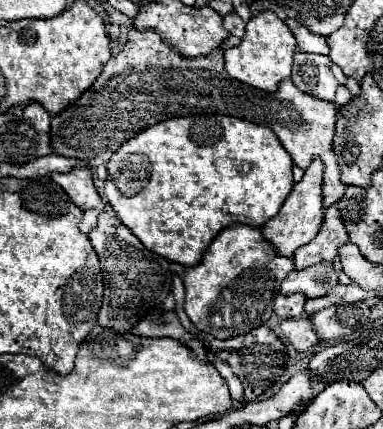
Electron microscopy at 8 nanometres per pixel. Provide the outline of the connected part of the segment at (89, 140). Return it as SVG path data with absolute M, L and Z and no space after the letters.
M130 28L124 48L110 58L104 74L106 78L98 78L72 106L52 118L50 138L54 152L84 160L94 168L108 164L110 156L126 140L156 122L174 116L218 112L272 128L292 156L292 162L302 170L306 170L314 158L320 158L324 162L324 208L336 204L346 194L332 144L338 108L334 102L304 94L292 80L284 80L274 94L262 92L238 80L232 82L224 72L222 50L214 50L210 58L184 58L170 50L156 32L138 32L136 28Z

